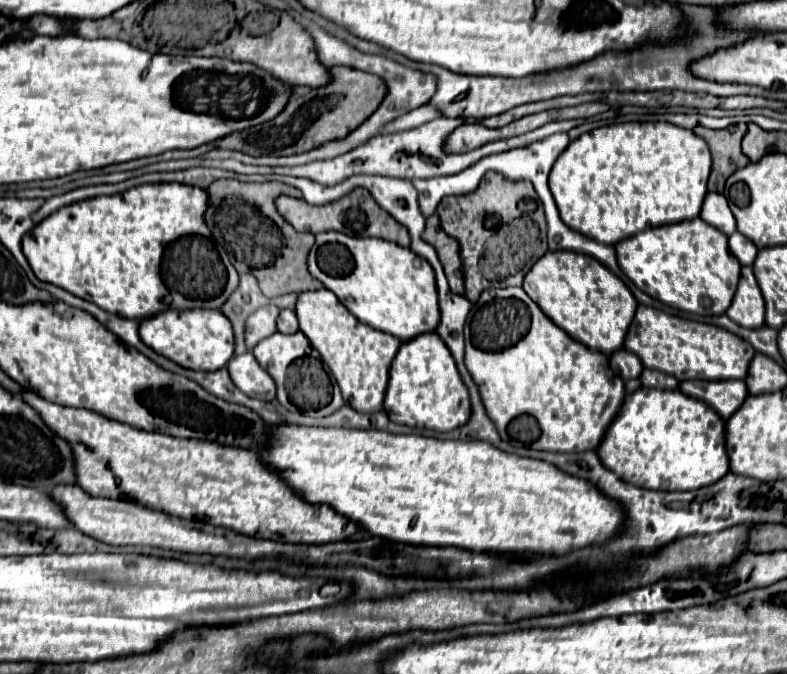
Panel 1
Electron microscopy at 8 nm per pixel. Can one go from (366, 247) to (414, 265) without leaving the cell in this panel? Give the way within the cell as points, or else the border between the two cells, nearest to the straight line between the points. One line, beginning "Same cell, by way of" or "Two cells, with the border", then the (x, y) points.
Same cell, by way of (392, 250)

